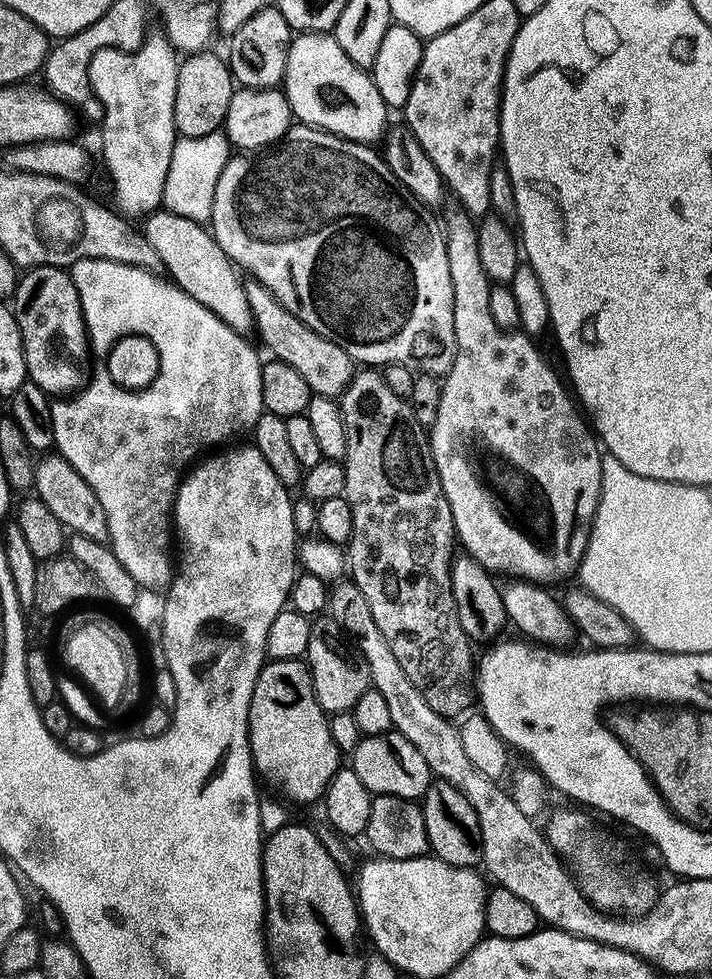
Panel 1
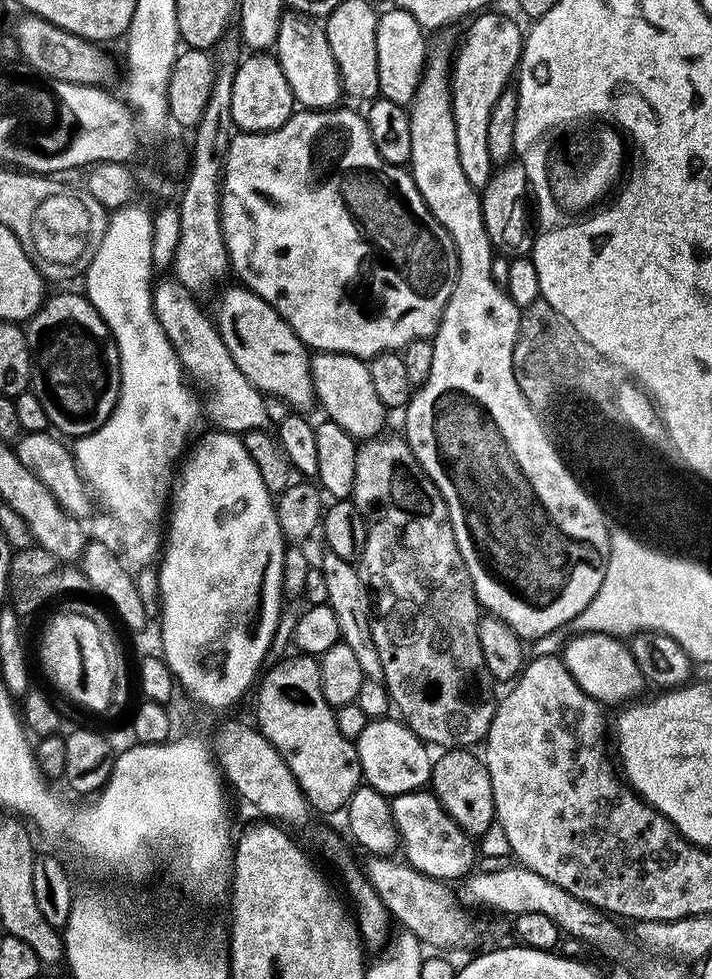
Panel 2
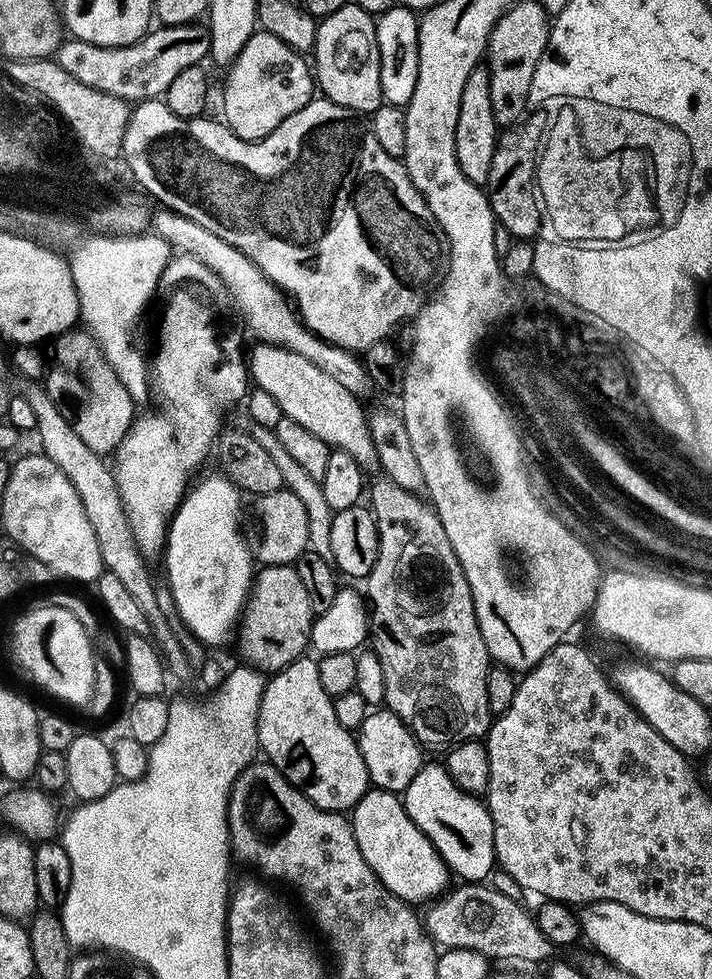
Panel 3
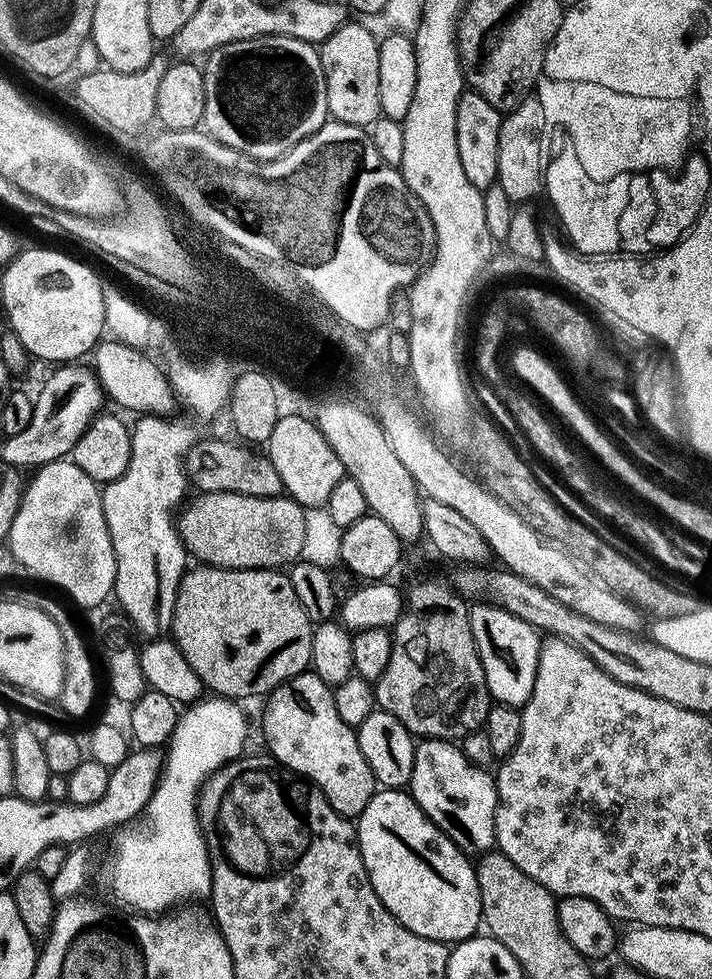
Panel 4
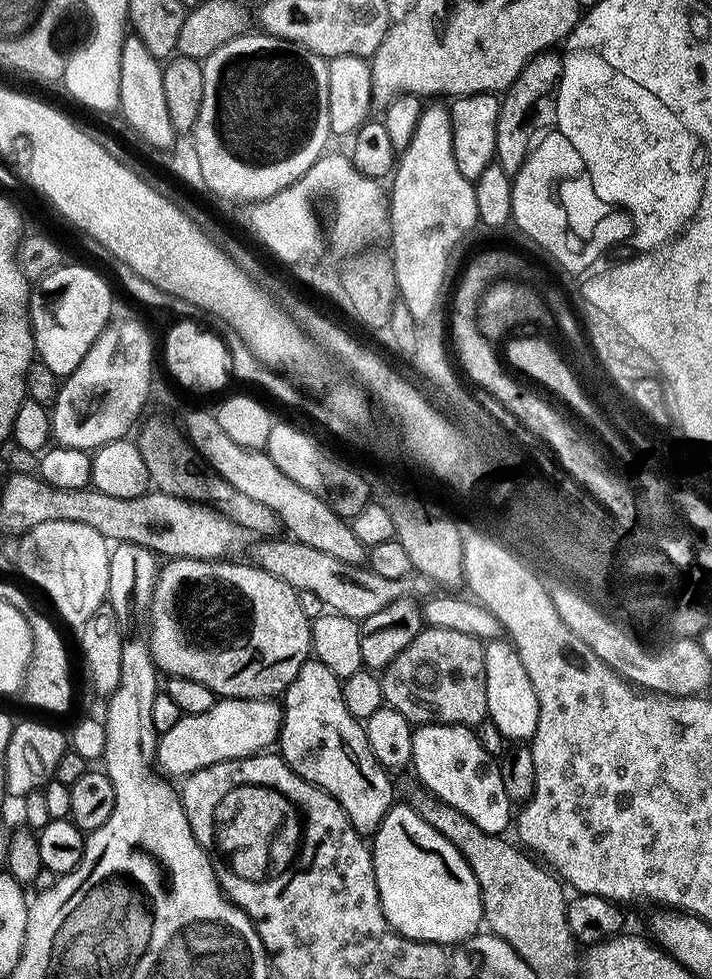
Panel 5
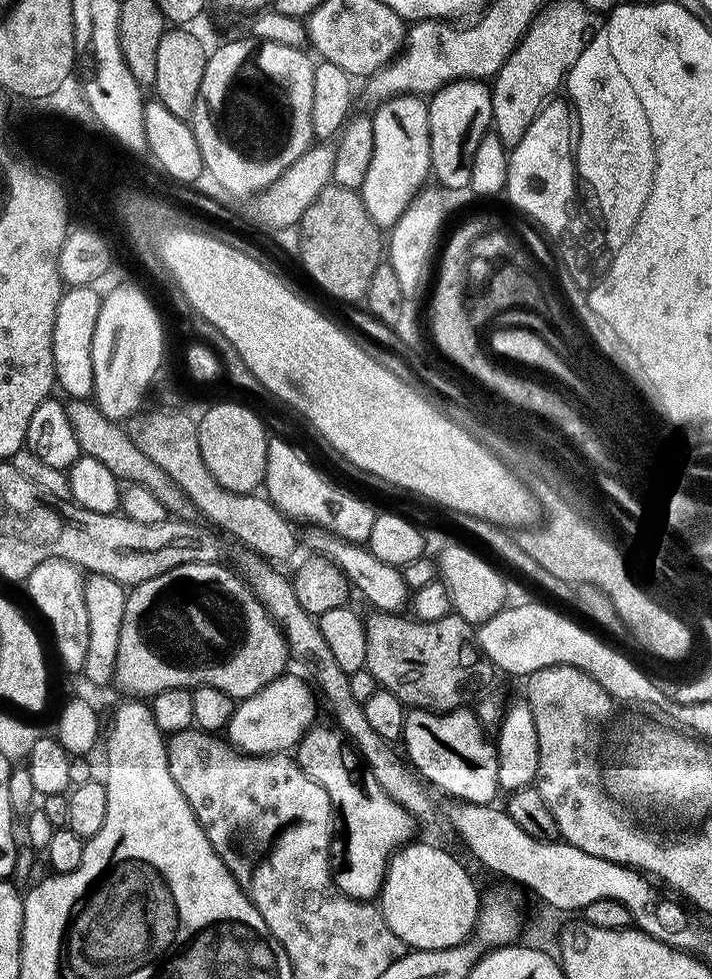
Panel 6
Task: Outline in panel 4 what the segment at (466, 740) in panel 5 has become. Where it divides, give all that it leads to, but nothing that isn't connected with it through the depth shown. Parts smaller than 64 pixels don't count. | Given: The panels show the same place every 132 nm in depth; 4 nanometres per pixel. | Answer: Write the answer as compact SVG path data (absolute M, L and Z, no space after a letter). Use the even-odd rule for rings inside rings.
M421 739L414 754L410 794L464 853L483 854L496 848L496 782L488 768L469 762L463 747L451 740Z

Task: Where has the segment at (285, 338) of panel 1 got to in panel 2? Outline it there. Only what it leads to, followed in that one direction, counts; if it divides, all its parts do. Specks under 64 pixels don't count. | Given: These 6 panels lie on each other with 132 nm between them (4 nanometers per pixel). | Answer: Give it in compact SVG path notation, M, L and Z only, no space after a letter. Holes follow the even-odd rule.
M316 352L311 361L312 390L318 404L324 407L323 415L338 422L338 426L358 442L381 435L385 431L386 409L374 391L367 363L359 356L348 356L344 352Z

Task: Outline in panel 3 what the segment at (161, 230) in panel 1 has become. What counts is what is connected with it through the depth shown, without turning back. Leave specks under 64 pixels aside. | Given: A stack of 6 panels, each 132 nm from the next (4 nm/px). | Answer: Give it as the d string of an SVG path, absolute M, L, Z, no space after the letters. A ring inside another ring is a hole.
M257 343L257 348L250 352L250 376L255 387L266 390L278 402L281 413L287 419L293 420L298 426L310 430L329 449L348 452L357 458L371 457L372 436L368 432L368 416L366 411L356 401L357 393L344 385L337 377L331 376L328 370L320 368L320 365L311 361L308 356L295 353L294 350L283 348L281 345Z

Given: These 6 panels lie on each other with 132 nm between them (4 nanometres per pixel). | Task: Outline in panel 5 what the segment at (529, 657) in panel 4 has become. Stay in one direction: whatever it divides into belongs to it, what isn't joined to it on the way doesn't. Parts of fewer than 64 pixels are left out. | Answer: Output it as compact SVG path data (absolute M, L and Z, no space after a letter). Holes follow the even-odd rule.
M507 638L489 640L484 644L486 658L486 706L487 719L502 730L505 741L528 742L538 726L538 698L534 694L534 686L530 686L530 674L526 674L526 666L522 666L522 658L518 658L516 648Z

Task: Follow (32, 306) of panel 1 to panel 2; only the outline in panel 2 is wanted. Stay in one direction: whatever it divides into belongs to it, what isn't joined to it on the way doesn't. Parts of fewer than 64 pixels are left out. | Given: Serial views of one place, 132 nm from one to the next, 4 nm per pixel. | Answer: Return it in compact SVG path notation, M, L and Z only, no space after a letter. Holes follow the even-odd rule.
M56 292L53 296L51 293L40 309L26 321L32 358L31 383L35 394L42 402L42 410L46 410L49 425L57 433L71 438L79 438L98 430L98 426L110 418L120 397L120 355L116 349L116 339L87 295L77 292Z

